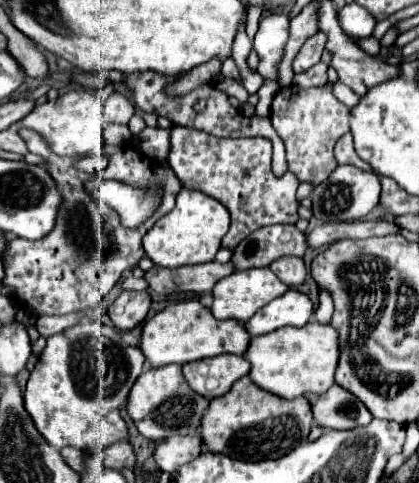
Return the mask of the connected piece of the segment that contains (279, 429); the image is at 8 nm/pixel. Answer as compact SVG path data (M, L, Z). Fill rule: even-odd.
M248 376L232 384L232 388L214 400L210 400L202 420L200 434L202 444L214 454L226 454L236 460L268 460L282 458L302 442L306 442L312 426L312 410L304 396L284 400L266 390L260 390Z

